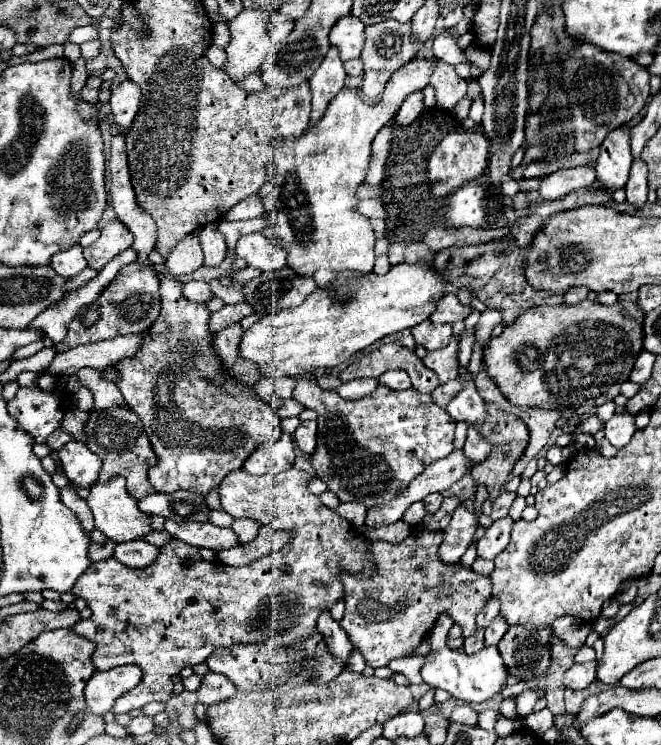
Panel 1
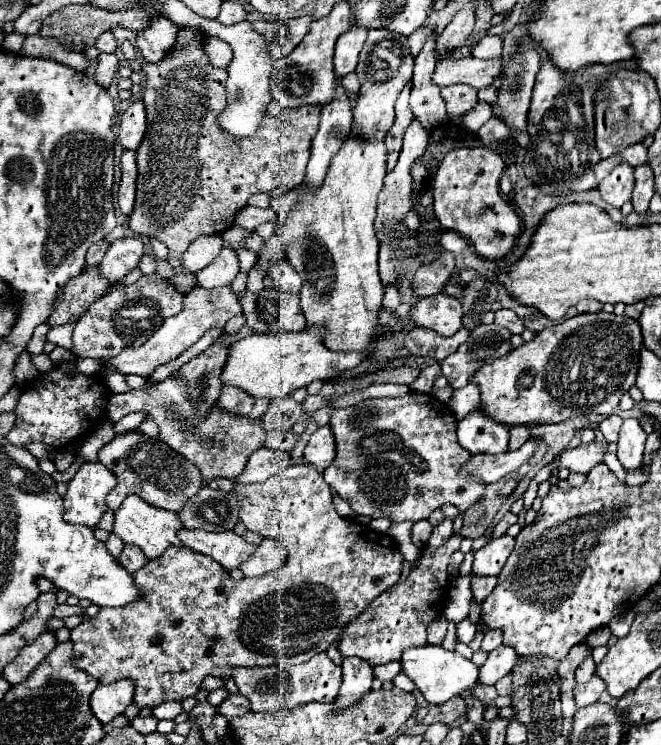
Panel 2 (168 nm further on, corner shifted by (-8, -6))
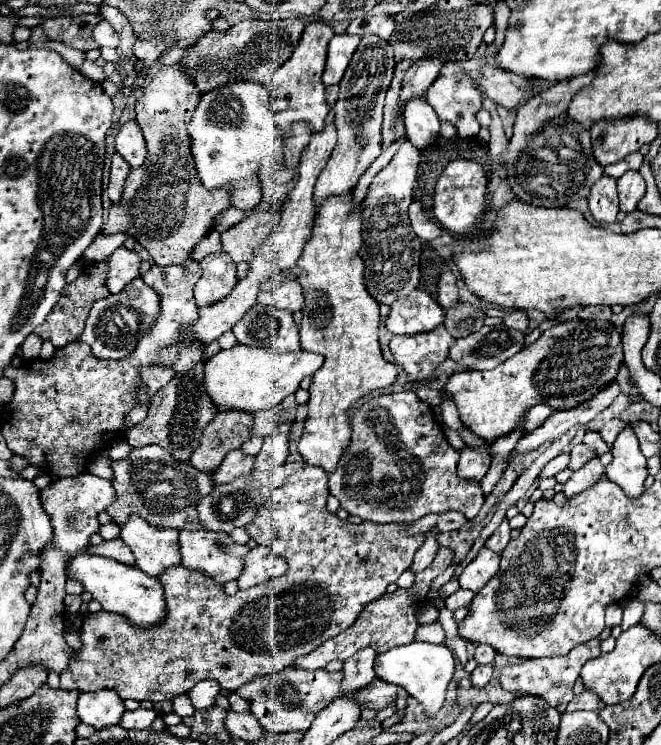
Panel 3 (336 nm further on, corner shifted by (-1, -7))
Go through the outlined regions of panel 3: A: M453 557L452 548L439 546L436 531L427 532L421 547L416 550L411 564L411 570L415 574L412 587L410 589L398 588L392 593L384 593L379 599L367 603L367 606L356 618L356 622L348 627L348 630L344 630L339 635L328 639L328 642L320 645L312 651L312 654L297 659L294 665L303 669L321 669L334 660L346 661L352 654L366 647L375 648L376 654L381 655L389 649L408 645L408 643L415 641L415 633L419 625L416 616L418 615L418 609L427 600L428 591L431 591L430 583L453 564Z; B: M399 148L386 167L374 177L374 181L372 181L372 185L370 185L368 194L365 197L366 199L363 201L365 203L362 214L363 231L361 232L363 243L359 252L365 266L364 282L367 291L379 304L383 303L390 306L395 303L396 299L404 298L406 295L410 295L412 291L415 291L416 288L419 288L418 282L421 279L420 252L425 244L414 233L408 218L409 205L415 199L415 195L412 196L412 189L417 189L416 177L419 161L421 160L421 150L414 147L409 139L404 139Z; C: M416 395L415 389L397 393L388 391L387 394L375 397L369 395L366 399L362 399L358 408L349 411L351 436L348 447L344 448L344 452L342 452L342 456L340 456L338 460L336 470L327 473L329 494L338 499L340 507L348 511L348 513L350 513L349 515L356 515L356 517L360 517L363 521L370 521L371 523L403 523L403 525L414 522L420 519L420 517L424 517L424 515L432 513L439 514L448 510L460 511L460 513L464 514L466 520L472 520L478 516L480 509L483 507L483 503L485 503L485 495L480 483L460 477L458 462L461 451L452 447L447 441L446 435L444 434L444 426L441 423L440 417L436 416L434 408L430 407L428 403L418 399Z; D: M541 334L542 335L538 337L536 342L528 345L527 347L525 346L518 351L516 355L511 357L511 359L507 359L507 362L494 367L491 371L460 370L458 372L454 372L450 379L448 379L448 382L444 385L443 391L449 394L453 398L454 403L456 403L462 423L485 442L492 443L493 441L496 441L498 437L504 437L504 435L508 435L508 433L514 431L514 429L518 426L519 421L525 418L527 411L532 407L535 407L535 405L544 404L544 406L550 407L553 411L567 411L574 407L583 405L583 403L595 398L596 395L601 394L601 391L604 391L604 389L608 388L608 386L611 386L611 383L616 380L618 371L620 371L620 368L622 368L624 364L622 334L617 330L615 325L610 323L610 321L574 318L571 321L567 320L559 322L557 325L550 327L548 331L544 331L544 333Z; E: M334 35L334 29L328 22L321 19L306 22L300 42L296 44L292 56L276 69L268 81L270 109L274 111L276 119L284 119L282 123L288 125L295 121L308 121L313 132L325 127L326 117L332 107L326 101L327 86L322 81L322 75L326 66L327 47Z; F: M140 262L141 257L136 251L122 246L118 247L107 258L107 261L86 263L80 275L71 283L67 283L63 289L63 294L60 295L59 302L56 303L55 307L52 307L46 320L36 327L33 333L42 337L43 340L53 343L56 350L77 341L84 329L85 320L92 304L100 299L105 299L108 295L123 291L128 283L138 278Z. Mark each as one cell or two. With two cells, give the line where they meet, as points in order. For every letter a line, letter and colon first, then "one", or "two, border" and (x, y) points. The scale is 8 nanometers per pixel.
A: two, border (439, 546), (433, 559), (415, 574)
B: one
C: one
D: one
E: one
F: two, border (107, 261), (105, 286), (110, 294)

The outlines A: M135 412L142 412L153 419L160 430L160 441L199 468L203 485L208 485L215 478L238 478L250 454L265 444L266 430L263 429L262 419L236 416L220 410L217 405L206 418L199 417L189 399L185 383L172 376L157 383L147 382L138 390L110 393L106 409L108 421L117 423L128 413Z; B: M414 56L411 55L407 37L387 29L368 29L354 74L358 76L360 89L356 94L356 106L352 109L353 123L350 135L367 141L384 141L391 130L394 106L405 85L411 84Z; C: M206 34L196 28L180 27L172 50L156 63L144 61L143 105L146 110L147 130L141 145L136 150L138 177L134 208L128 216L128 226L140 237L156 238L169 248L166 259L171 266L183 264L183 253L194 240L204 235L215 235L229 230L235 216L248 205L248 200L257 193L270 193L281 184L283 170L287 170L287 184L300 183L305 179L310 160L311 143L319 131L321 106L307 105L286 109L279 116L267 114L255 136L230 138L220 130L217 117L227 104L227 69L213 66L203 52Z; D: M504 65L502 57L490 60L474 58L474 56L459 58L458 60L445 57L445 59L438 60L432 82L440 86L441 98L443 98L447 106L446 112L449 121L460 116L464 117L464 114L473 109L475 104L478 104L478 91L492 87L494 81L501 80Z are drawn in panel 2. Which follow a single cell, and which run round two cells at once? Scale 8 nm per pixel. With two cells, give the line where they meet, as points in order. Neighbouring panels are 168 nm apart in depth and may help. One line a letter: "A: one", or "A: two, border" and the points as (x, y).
A: one
B: one
C: one
D: two, border (440, 87), (454, 83), (464, 83), (471, 85), (477, 91)

